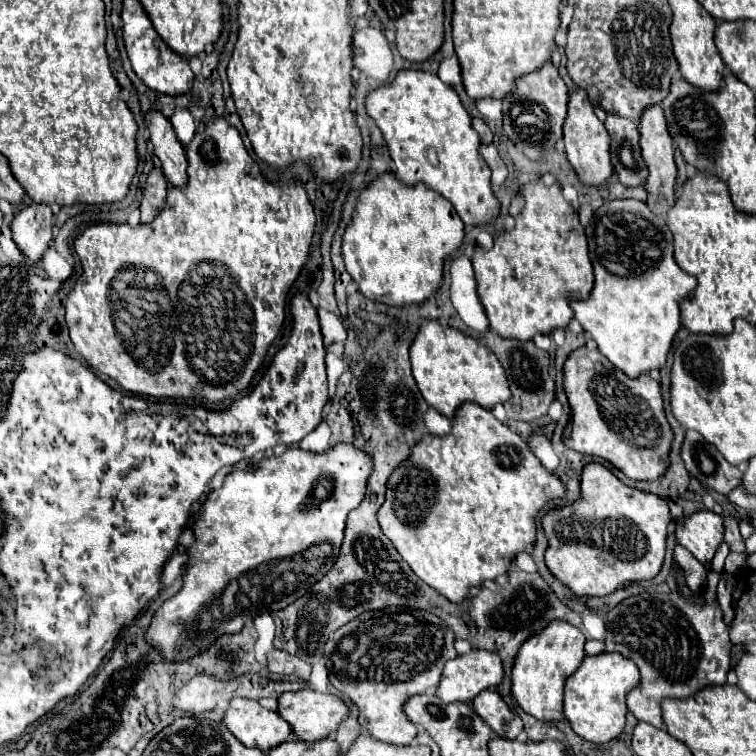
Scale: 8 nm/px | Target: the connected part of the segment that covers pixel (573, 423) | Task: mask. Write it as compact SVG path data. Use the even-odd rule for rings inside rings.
M574 349L564 363L564 393L570 403L570 423L564 431L564 445L584 455L596 455L610 461L630 479L660 479L670 461L672 429L664 415L660 385L650 375L630 379L596 349Z

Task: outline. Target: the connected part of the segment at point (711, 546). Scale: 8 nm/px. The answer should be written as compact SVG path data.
M702 509L688 517L682 517L676 523L676 541L682 545L682 539L684 539L684 547L700 563L706 563L706 561L712 561L714 551L720 547L724 539L722 531L724 531L722 517L716 515L714 511Z

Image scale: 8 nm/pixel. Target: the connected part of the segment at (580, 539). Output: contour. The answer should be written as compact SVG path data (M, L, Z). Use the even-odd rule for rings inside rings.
M588 463L580 475L580 499L572 505L550 507L542 517L542 529L548 539L546 567L550 573L564 583L572 593L586 597L604 597L630 581L644 581L658 575L666 551L666 535L670 509L666 499L626 487L614 473L600 463Z

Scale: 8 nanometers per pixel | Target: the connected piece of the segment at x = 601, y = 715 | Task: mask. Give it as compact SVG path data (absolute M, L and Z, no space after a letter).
M600 653L586 657L584 663L570 675L564 687L564 717L576 735L590 743L608 743L618 737L626 725L626 693L640 683L640 671L634 661L620 653Z

